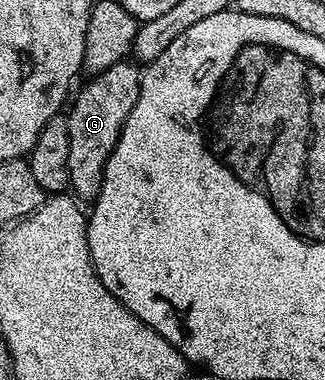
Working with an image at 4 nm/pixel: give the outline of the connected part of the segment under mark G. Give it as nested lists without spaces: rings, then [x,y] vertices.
[[[133,62],[113,64],[107,70],[89,78],[89,81],[82,86],[81,93],[78,96],[76,93],[72,97],[73,109],[67,112],[69,121],[67,170],[69,188],[74,197],[82,201],[86,200],[85,202],[97,199],[103,182],[103,170],[107,166],[107,158],[119,138],[127,114],[131,114],[131,106],[135,106],[139,98],[141,73],[142,69]]]

